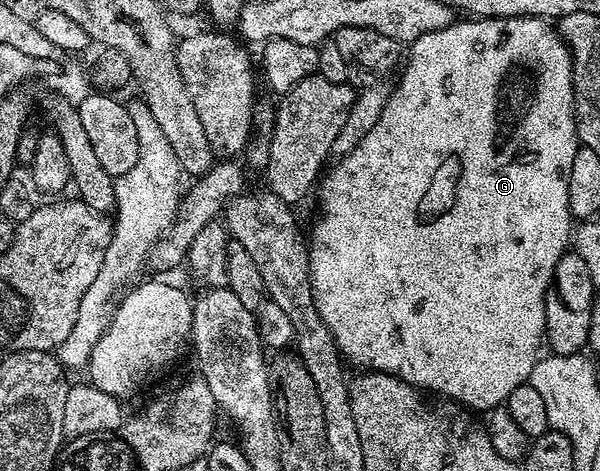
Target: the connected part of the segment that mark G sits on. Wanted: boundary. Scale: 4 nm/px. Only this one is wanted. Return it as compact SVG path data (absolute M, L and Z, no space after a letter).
M519 16L518 18L494 18L486 20L483 18L460 18L450 26L442 30L434 30L422 34L413 40L410 45L412 51L412 61L408 65L403 65L404 73L400 76L396 88L391 89L386 106L374 122L370 134L362 138L360 147L350 150L350 154L339 157L323 173L322 179L318 184L320 192L320 217L316 220L316 225L312 228L312 242L308 249L308 265L310 266L310 278L312 279L312 293L314 302L318 306L318 314L322 314L322 322L334 334L334 342L340 348L340 355L344 357L349 365L357 364L357 369L371 370L373 372L385 372L391 376L399 376L408 384L413 384L418 389L427 390L440 398L447 398L468 410L491 410L499 408L507 401L508 396L518 386L529 383L532 371L536 365L538 357L541 355L542 341L544 334L544 303L548 287L552 285L554 278L554 266L563 258L564 253L569 251L572 233L574 231L574 217L568 205L568 183L570 182L570 166L574 166L574 154L580 149L580 135L576 133L576 95L574 94L574 78L572 77L572 55L568 45L560 37L559 31L552 28L547 19L538 16Z

